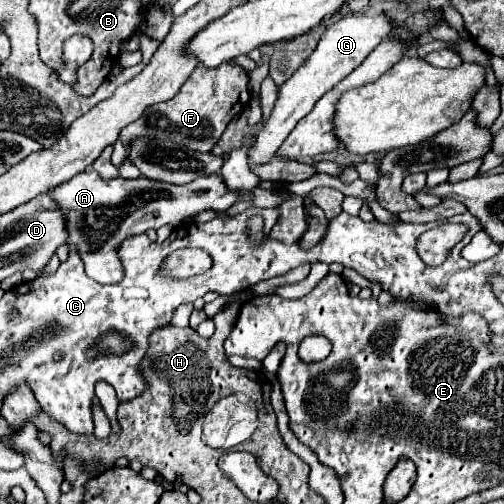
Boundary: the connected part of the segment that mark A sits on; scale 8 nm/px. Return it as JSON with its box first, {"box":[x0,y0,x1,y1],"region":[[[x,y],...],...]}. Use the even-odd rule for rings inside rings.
{"box":[49,171,251,283],"region":[[[83,171],[69,181],[57,185],[49,191],[49,197],[59,205],[65,215],[67,227],[67,245],[77,247],[85,263],[85,273],[97,283],[119,283],[125,275],[123,263],[117,257],[121,243],[133,235],[141,235],[151,227],[179,225],[187,217],[195,217],[205,209],[217,213],[227,211],[237,201],[251,199],[249,191],[231,191],[221,175],[197,177],[187,185],[165,185],[139,179],[111,179],[105,181],[97,177],[95,171]]]}

